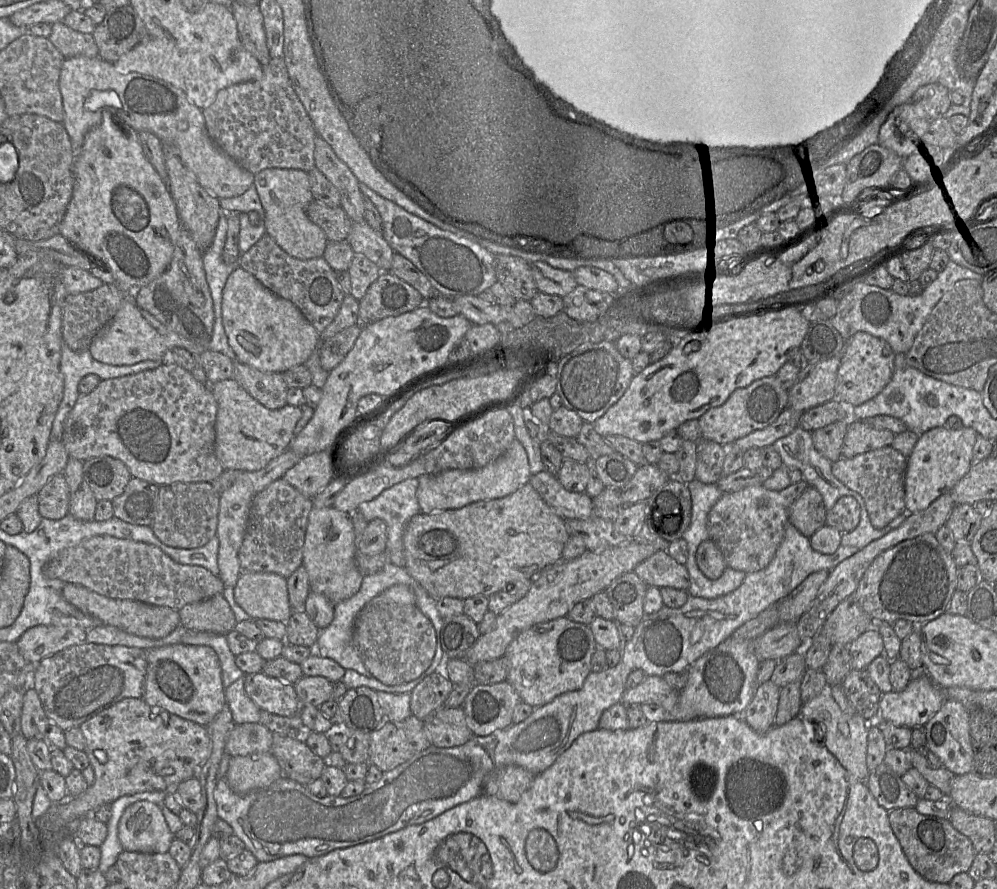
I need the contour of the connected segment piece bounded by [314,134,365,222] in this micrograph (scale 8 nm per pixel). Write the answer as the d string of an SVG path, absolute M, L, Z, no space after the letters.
M316 134L314 142L314 167L338 190L340 206L349 219L352 222L364 221L364 195L357 177L324 139Z

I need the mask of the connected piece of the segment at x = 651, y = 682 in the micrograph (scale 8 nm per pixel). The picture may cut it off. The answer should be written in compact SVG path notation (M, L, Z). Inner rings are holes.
M646 676L640 684L624 691L621 702L626 706L657 704L671 710L678 699L679 690L672 688L662 676Z

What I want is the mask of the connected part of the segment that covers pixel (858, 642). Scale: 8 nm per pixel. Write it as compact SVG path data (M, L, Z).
M871 627L849 645L852 669L866 670L878 656L884 655L883 639L876 627Z

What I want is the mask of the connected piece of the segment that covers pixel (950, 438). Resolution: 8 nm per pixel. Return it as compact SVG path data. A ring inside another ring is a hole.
M937 427L920 435L908 457L905 475L905 504L908 514L926 509L941 495L950 492L973 465L973 447L978 433L970 427L957 430Z

